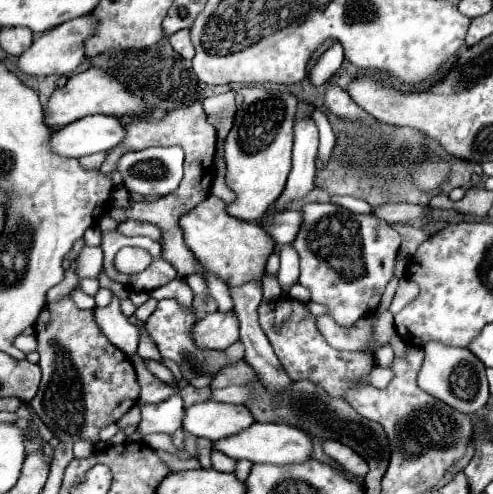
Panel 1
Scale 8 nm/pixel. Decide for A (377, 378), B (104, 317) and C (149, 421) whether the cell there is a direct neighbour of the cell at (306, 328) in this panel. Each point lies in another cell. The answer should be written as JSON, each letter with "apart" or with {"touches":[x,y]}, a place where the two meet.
{"A":{"touches":[366,373]},"B":"apart","C":"apart"}

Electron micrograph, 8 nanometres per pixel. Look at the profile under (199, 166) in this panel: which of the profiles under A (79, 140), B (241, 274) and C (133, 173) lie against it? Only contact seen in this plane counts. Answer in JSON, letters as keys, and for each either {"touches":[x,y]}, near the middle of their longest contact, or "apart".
{"A":{"touches":[125,136]},"B":{"touches":[183,234]},"C":{"touches":[182,165]}}

